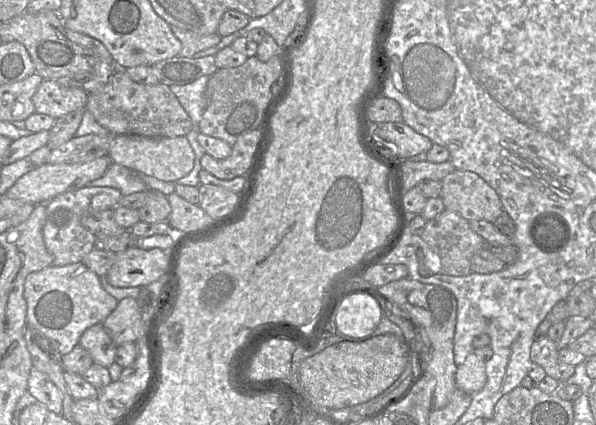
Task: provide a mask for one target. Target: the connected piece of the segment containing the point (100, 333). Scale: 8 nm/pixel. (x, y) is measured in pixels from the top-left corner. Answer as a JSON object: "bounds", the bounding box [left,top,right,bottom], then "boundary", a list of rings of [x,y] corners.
{"bounds":[79,323,117,368],"boundary":[[[102,323],[86,329],[79,345],[89,352],[95,364],[108,368],[115,362],[117,346]]]}

